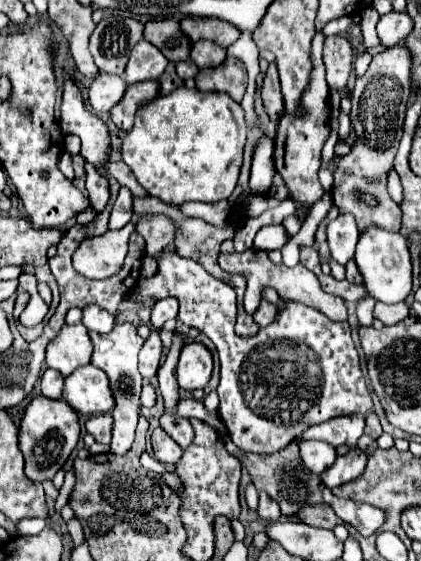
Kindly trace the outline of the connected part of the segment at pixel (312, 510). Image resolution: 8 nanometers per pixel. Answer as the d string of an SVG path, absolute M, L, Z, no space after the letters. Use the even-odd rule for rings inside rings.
M325 503L319 505L305 505L299 513L295 513L295 517L299 517L299 521L313 525L313 527L323 527L323 529L333 529L337 523L341 523L341 519L333 513L333 509Z

